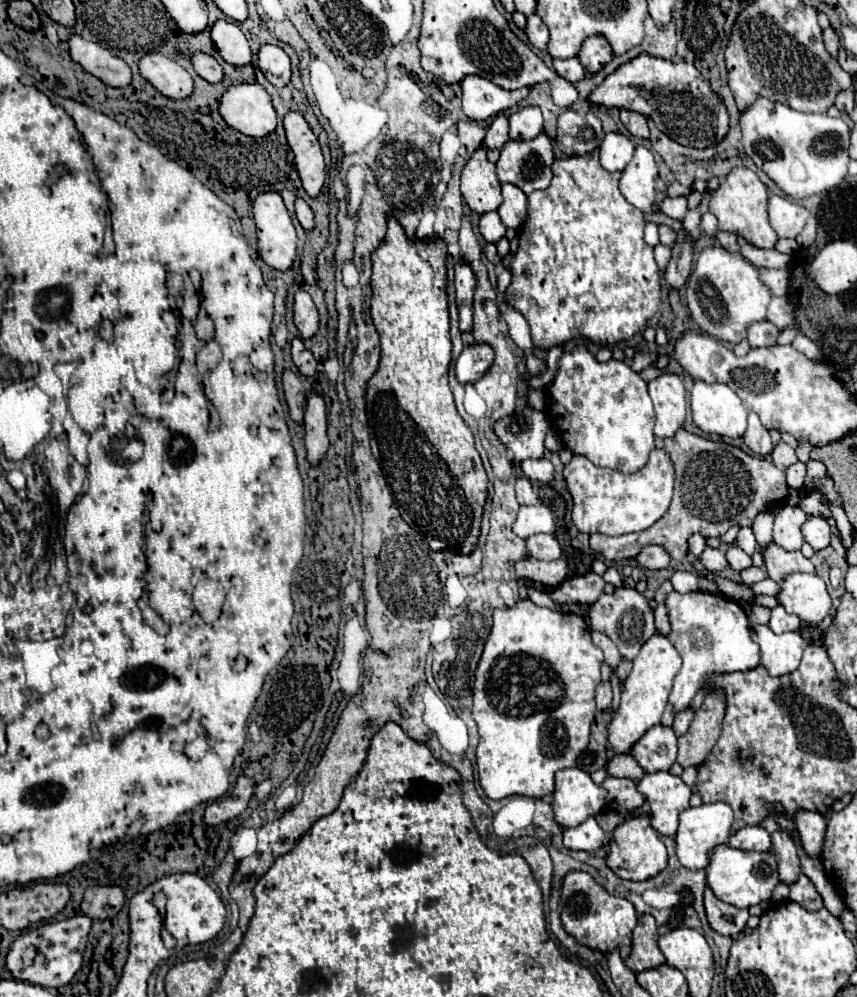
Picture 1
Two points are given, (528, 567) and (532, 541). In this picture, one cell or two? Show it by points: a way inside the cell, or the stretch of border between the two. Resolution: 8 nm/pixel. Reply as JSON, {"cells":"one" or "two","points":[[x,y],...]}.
{"cells":"two","points":[[528,555],[530,557],[537,558],[537,560],[546,561],[556,560],[563,556]]}

